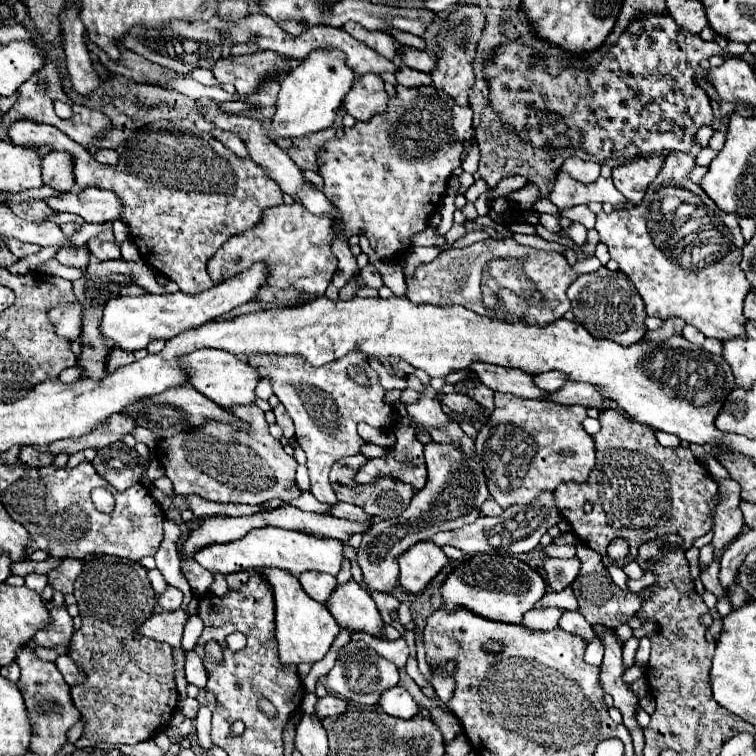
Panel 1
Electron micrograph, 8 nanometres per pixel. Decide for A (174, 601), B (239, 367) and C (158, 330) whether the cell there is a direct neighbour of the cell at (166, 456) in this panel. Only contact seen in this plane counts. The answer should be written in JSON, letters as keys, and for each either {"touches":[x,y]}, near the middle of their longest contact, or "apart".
{"A":"apart","B":{"touches":[240,404]},"C":"apart"}

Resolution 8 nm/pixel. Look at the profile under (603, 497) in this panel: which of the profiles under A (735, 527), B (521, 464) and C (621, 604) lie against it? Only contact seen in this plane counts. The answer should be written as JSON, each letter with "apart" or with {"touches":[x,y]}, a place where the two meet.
{"A":{"touches":[716,484]},"B":{"touches":[589,472]},"C":{"touches":[595,551]}}

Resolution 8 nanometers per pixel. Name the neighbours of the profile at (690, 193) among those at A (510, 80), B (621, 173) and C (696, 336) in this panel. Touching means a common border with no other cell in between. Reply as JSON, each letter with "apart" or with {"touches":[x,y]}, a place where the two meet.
{"A":{"touches":[685,152]},"B":{"touches":[650,183]},"C":{"touches":[697,329]}}

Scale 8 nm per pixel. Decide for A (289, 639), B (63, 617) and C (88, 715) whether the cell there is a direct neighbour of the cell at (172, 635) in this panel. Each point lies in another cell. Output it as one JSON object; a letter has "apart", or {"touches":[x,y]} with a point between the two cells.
{"A":"apart","B":"apart","C":{"touches":[151,637]}}

